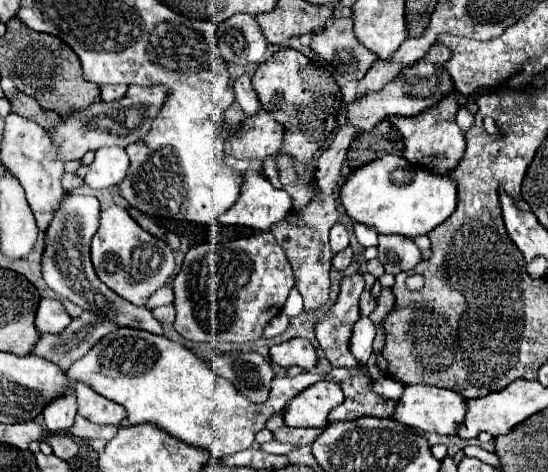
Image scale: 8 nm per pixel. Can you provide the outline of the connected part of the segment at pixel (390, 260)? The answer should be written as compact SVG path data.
M380 235L378 237L378 259L382 261L386 273L400 273L400 271L412 271L416 263L422 259L420 249L414 245L410 237L404 235Z

